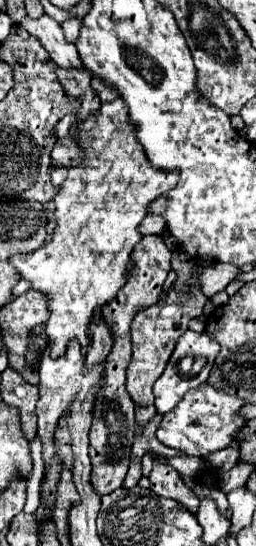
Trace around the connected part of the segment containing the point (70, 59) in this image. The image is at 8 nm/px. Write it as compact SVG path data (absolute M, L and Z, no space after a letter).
M42 16L38 20L32 18L24 18L22 26L26 26L26 30L30 30L30 34L34 34L42 46L48 50L50 58L60 66L60 68L70 68L70 66L82 66L80 58L78 58L78 50L74 50L74 44L66 42L62 26L52 20L50 16Z

